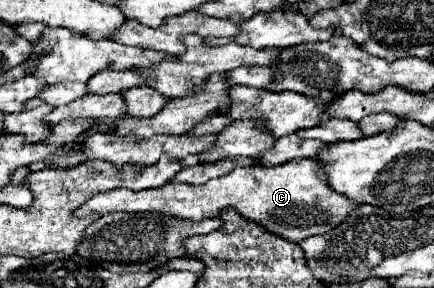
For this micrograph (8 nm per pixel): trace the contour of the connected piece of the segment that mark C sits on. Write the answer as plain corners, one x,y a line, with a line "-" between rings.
298,157
294,161
288,161
278,167
236,167
232,173
212,179
204,185
188,185
180,181
170,181
164,187
156,189
144,189
144,191
130,191
130,189
116,189
106,191
102,195
94,195
90,201
82,205
82,209
76,211
78,217
84,217
92,211
106,215
114,211
126,211
126,213
144,213
144,211
156,211
164,215
176,215
192,221
200,221
204,217
220,217
220,213
226,207
236,207
242,217
248,217
250,221
266,227
272,233
278,233
280,237
300,243
306,237
312,235
326,235
334,231
356,207
356,203
350,203
348,197
342,197
342,193
334,193
330,185
326,183
326,169
324,161
318,161
314,157

